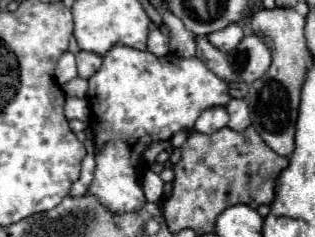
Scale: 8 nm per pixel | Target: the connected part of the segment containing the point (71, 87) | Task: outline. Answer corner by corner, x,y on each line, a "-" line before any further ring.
73,78
71,82
67,82
63,86
63,92
67,96
77,96
77,98
85,98
87,96
87,80
85,78

